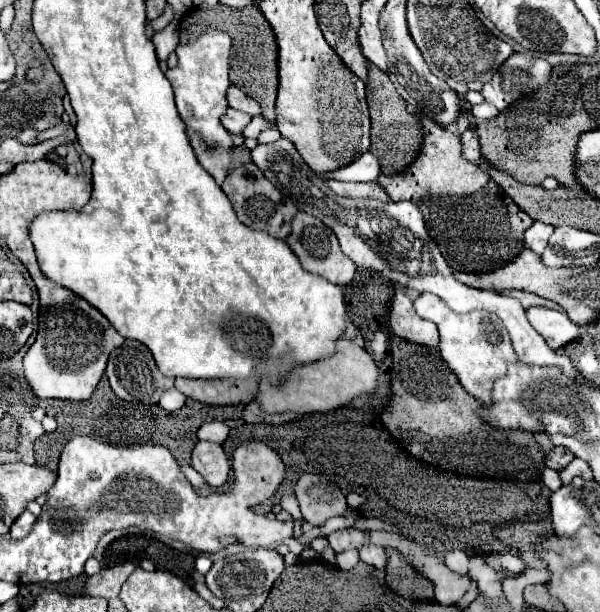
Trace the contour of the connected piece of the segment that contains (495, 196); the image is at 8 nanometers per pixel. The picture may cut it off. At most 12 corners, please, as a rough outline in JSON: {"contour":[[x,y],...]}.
{"contour":[[420,116],[424,140],[392,202],[420,208],[454,270],[512,262],[534,220],[456,134]]}

